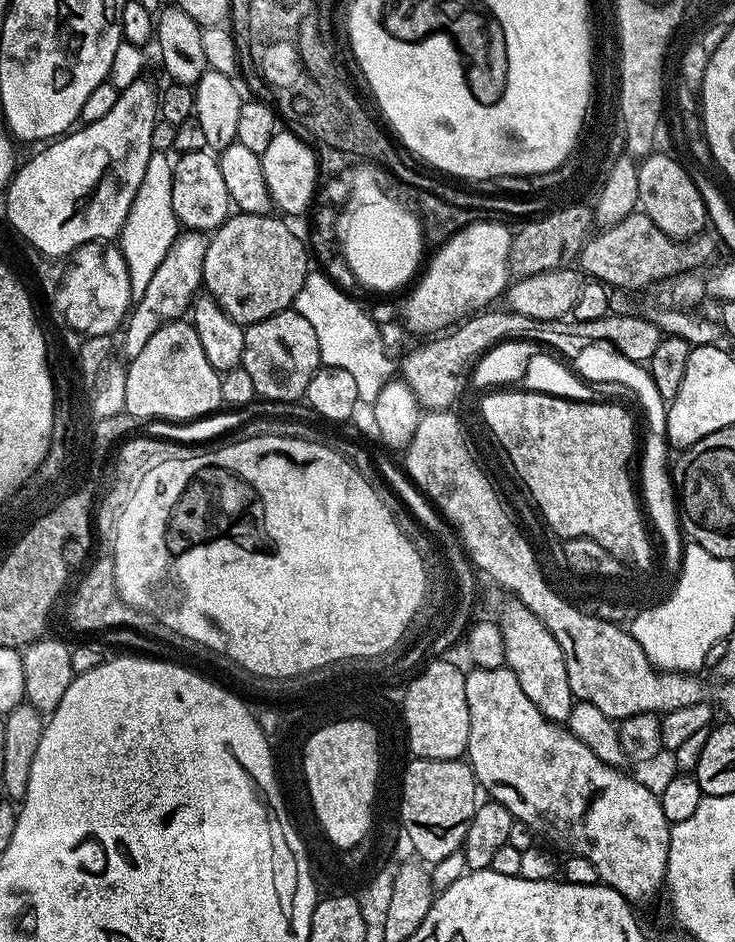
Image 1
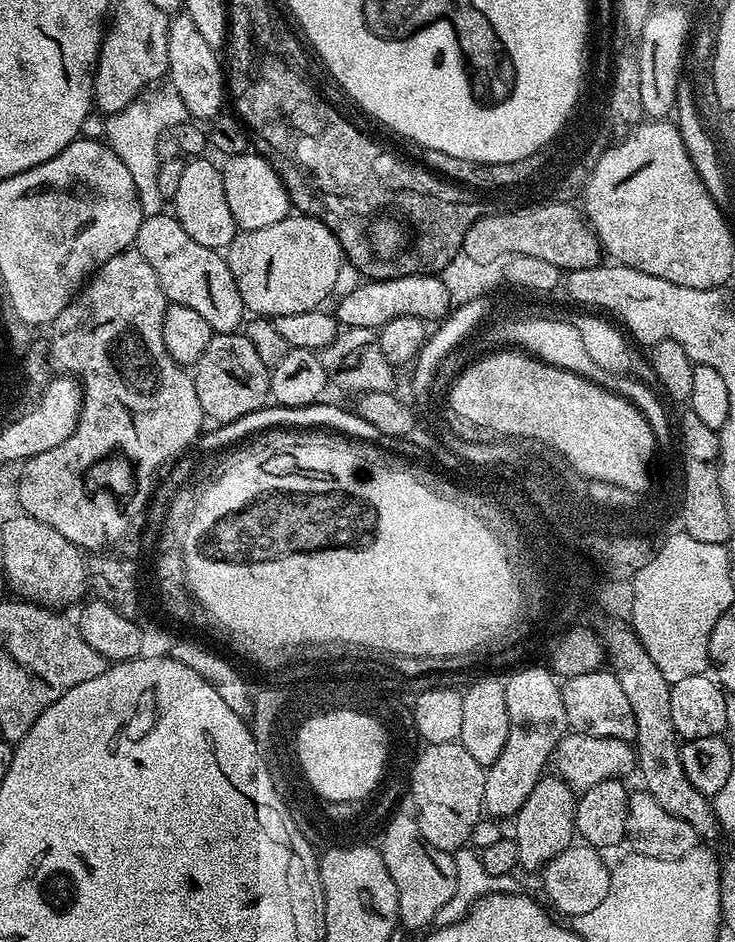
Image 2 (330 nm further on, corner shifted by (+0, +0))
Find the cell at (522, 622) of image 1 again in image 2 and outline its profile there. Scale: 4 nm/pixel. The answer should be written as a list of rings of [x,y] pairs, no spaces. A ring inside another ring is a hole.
[[[555,774],[540,777],[538,786],[530,790],[530,798],[522,802],[522,810],[514,817],[516,833],[514,839],[518,846],[520,868],[540,870],[551,862],[556,855],[562,854],[574,844],[576,836],[576,801],[577,793],[572,787]]]

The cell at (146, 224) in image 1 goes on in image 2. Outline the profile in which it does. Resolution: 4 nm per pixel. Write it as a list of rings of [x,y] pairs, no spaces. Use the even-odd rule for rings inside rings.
[[[152,86],[141,92],[136,99],[130,101],[122,110],[111,113],[104,121],[104,140],[108,147],[114,150],[114,154],[118,154],[118,158],[122,160],[126,170],[130,170],[130,178],[134,178],[136,197],[145,216],[159,216],[166,208],[166,201],[158,191],[158,166],[161,162],[158,158],[158,134],[171,129],[174,124],[181,124],[189,119],[186,102],[182,102],[182,98],[178,98],[178,94],[173,92],[171,87]]]

